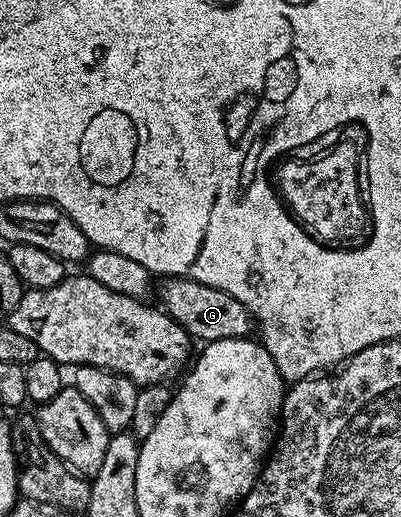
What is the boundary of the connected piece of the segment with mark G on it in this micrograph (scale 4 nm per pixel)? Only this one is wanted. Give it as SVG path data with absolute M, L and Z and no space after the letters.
M164 277L159 282L160 301L165 313L174 318L188 332L189 338L200 340L200 343L217 341L218 339L234 339L248 337L254 329L250 311L234 299L234 295L226 295L218 287L210 287L206 283L198 283L189 277Z

